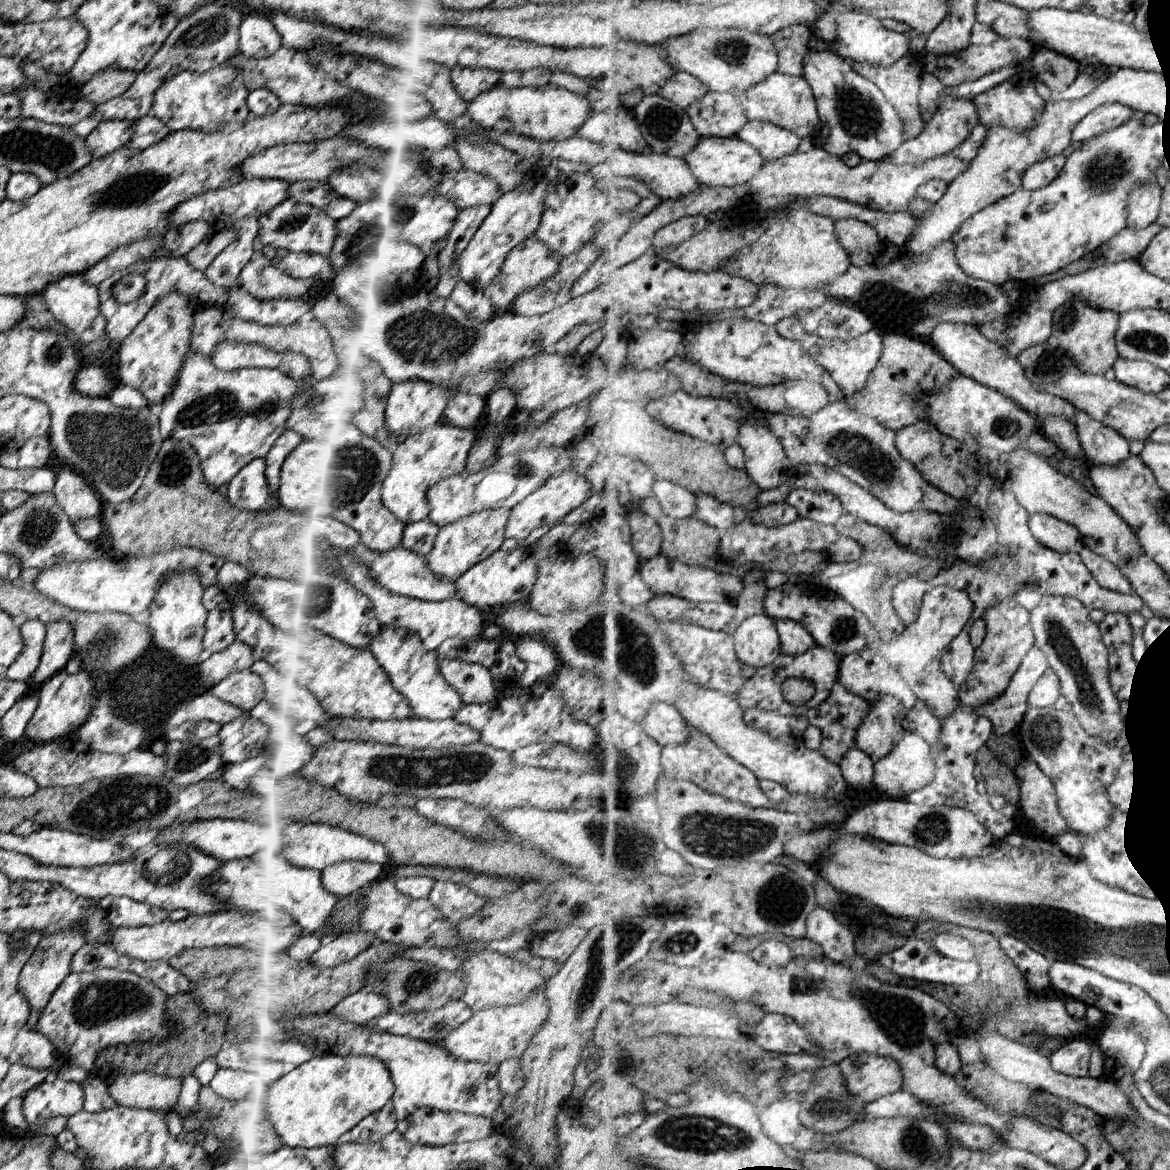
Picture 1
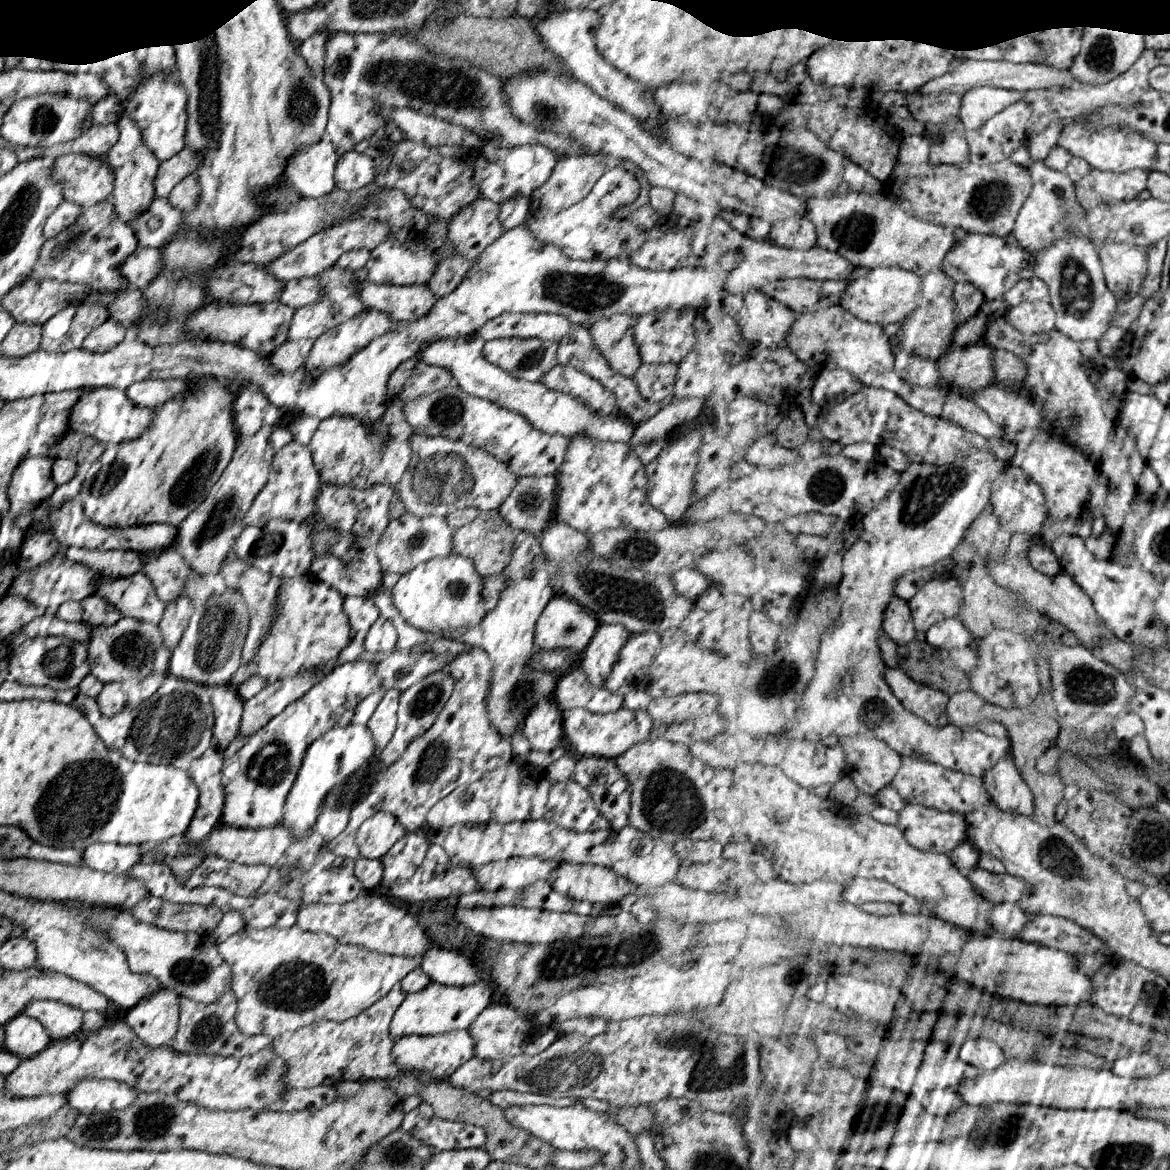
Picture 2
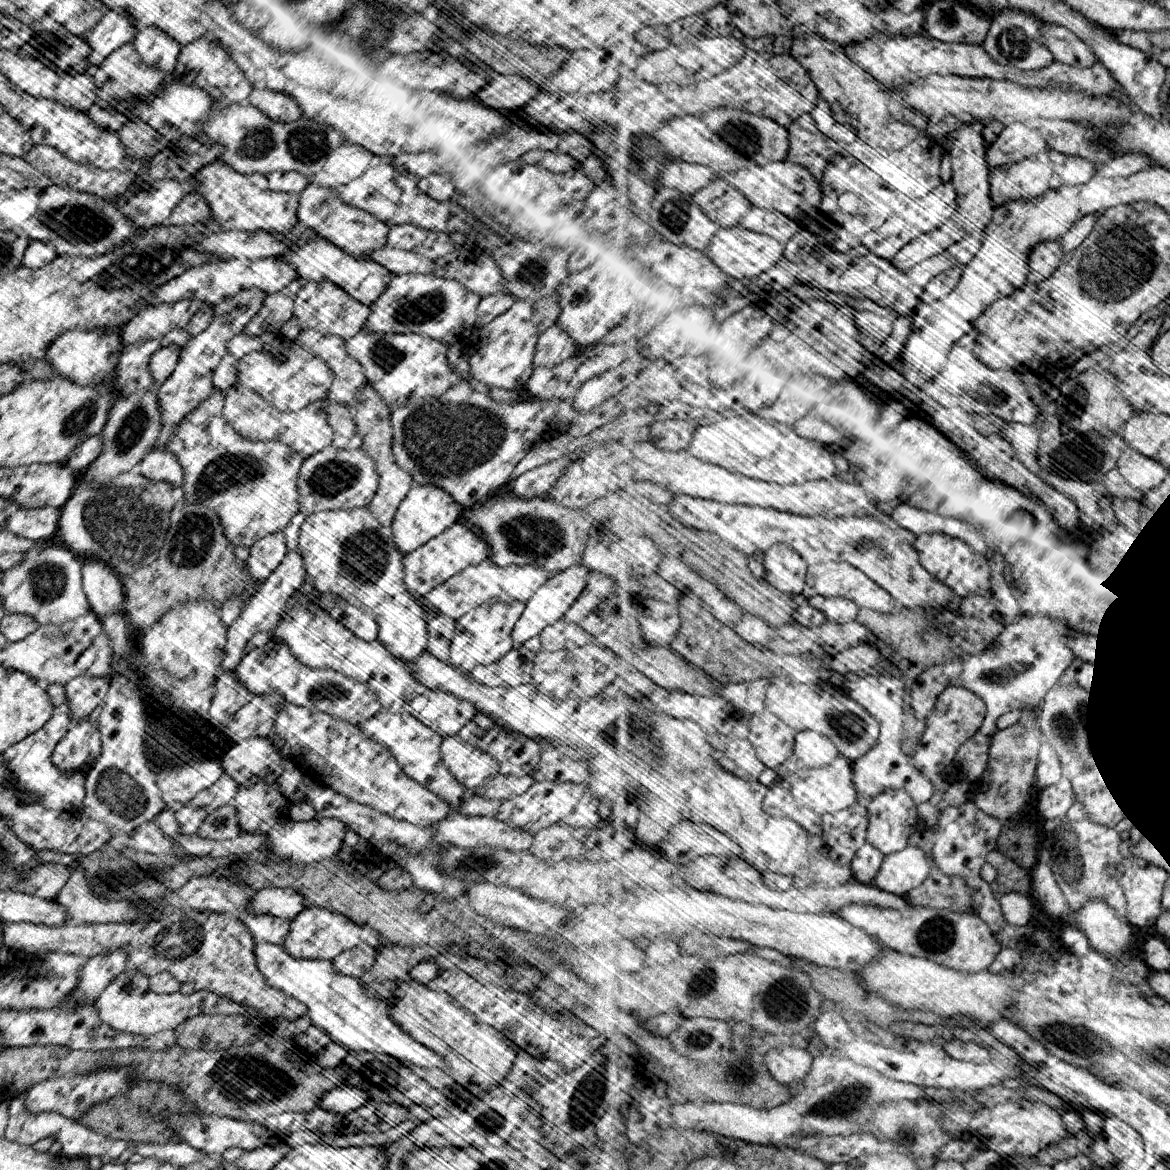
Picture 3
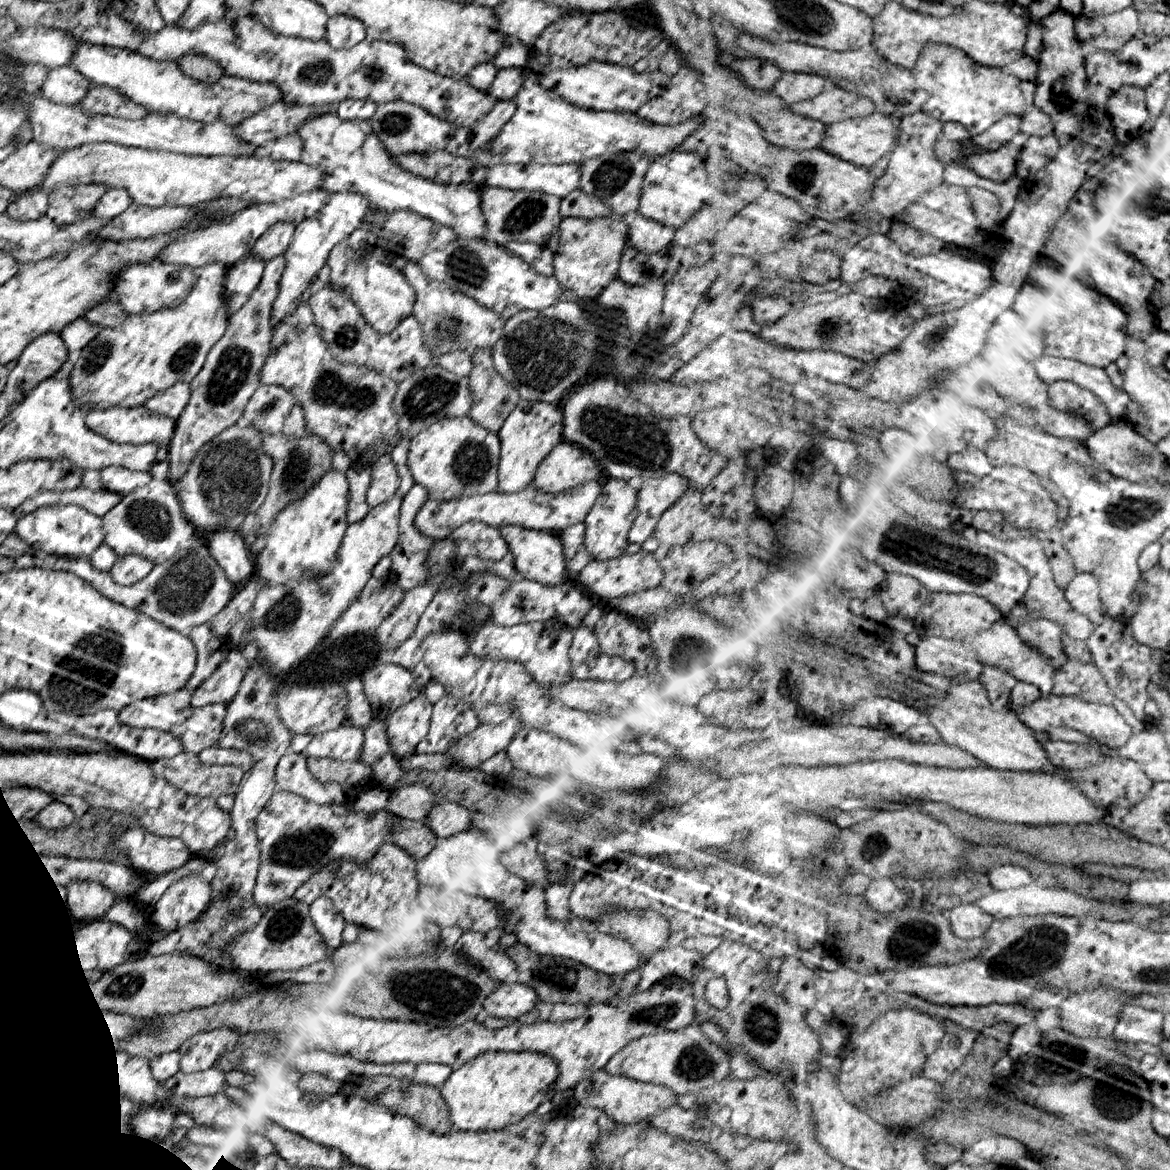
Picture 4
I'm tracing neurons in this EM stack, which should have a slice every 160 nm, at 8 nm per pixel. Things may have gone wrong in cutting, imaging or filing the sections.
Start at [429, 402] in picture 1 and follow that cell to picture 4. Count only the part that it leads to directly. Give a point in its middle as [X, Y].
[534, 428]

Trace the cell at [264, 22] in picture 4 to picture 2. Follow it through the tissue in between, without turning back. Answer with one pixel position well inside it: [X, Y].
[310, 170]

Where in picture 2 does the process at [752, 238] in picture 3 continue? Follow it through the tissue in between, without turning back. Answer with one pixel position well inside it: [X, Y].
[889, 296]

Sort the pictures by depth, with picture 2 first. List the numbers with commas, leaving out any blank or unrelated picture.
2, 4, 3, 1

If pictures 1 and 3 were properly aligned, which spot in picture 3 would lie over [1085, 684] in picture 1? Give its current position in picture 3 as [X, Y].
[1095, 791]

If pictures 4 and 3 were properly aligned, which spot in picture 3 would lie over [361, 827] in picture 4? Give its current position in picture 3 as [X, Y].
[214, 898]

